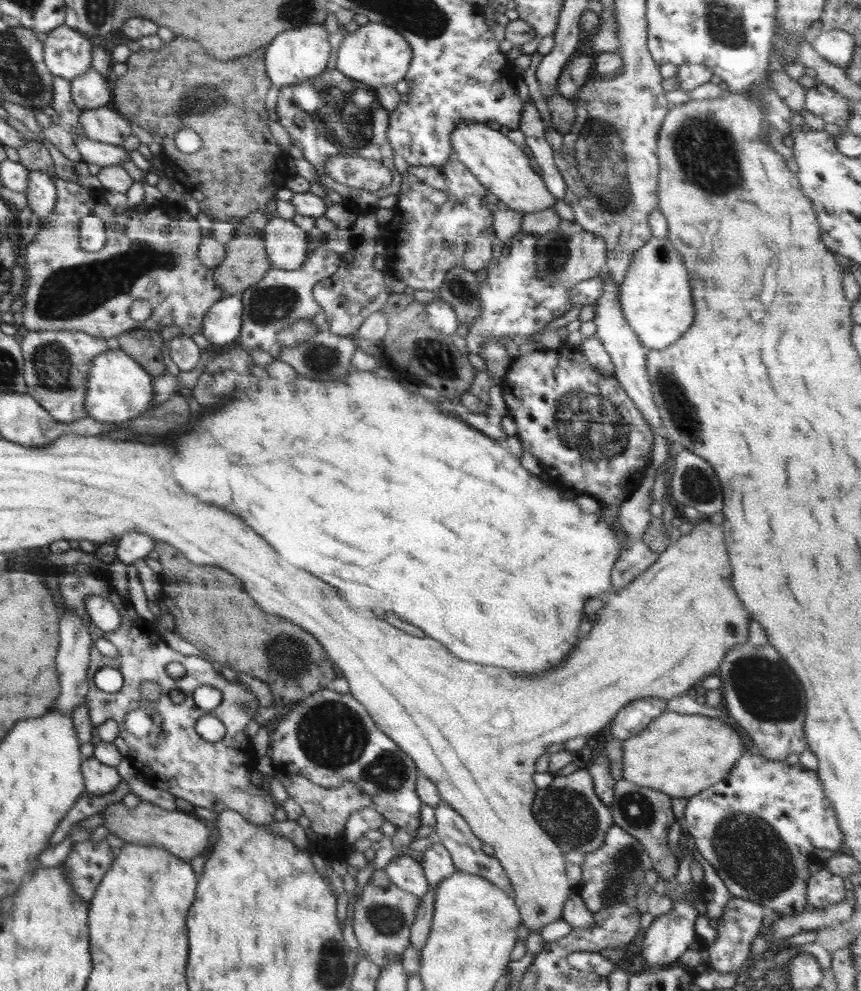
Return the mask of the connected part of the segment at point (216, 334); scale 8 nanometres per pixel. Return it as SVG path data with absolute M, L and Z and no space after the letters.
M242 293L224 295L206 313L201 333L212 347L222 347L238 339L242 328L242 298Z

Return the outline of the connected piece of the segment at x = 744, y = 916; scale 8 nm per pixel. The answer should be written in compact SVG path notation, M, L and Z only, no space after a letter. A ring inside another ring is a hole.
M733 897L727 902L722 916L718 918L718 937L708 947L708 968L720 973L738 973L744 965L744 960L751 954L750 947L756 934L759 933L764 916L764 907L757 902L743 898Z

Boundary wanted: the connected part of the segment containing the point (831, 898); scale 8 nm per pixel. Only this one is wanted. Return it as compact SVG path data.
M824 868L810 875L807 882L807 902L825 908L845 898L844 879Z

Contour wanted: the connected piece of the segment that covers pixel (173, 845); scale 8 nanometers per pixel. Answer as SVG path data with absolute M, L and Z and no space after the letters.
M140 800L134 809L127 809L122 802L107 805L104 824L110 833L127 843L144 846L158 846L185 861L191 861L198 854L206 855L213 844L213 833L195 815L188 812L168 811L149 801Z

